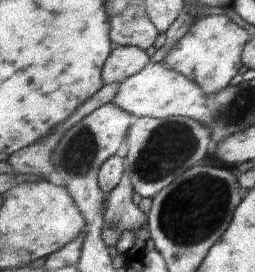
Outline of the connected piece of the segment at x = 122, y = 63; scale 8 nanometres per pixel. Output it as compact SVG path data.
M114 46L101 70L104 85L120 84L129 76L140 72L150 57L145 50L135 46Z

